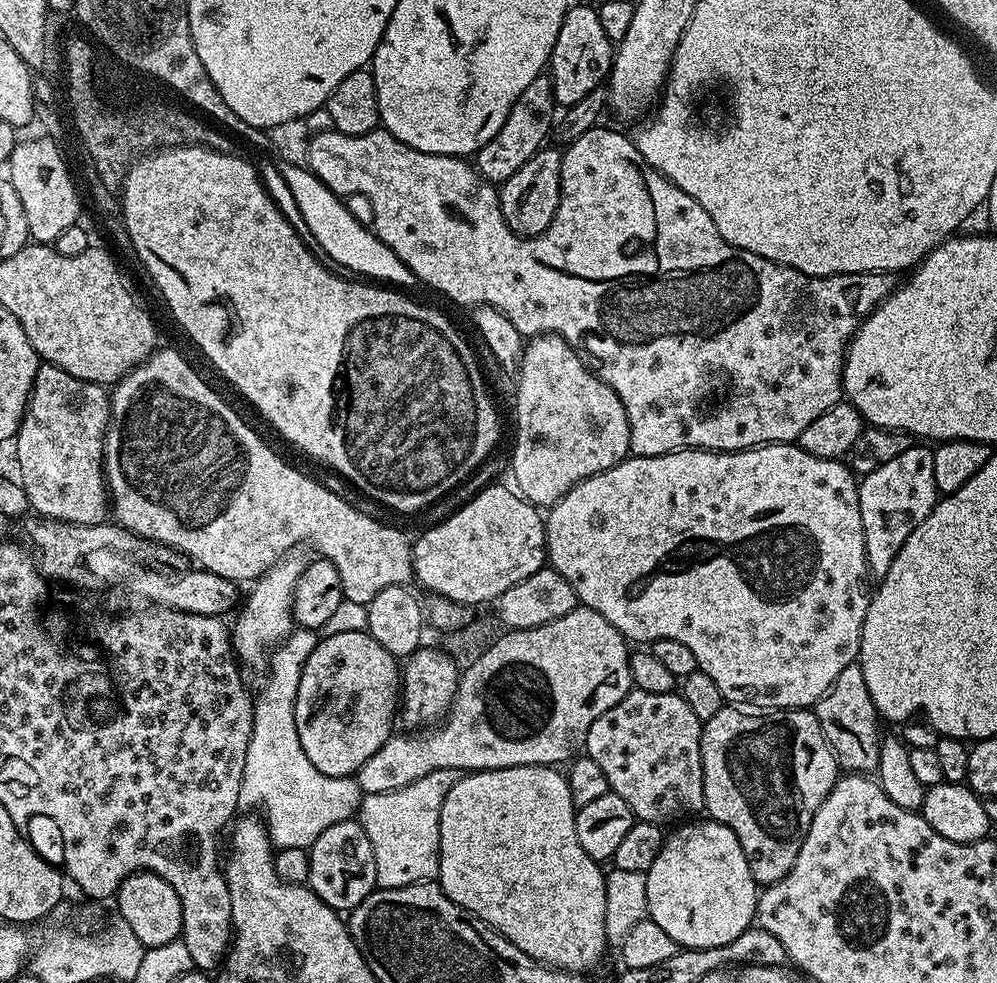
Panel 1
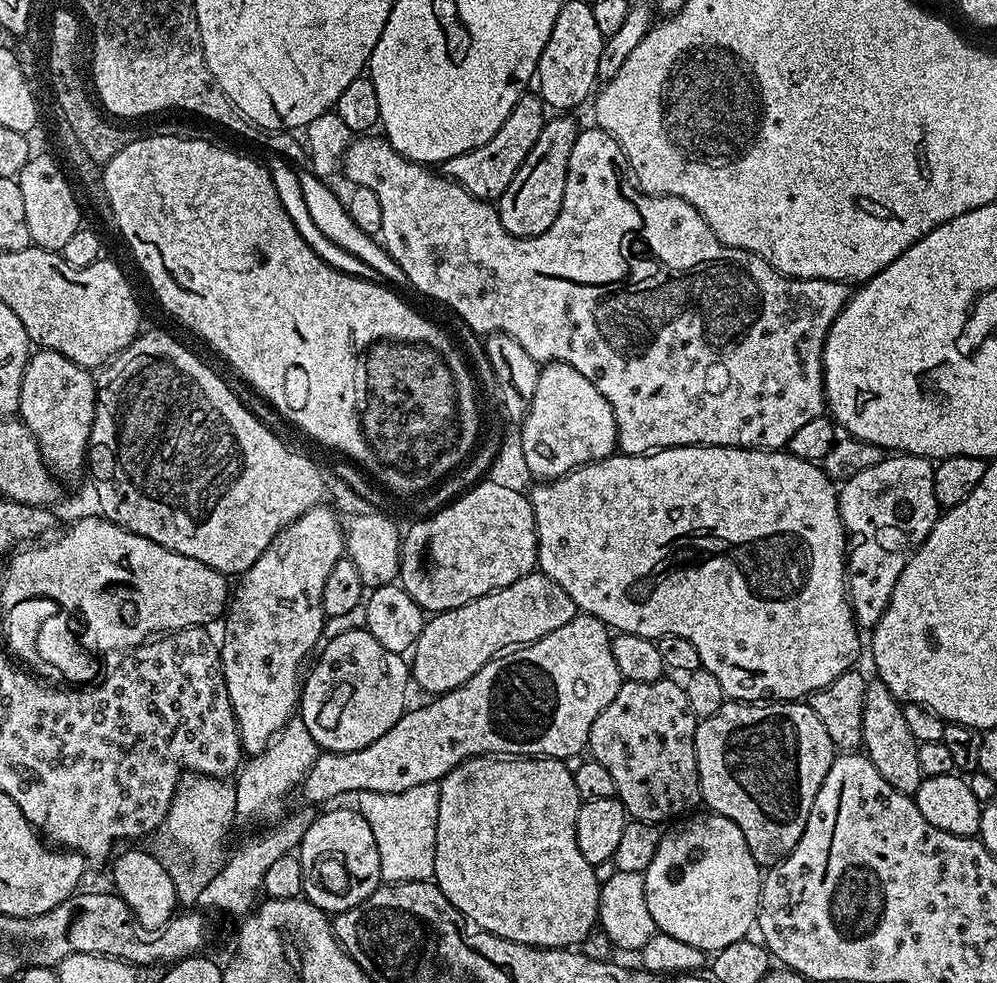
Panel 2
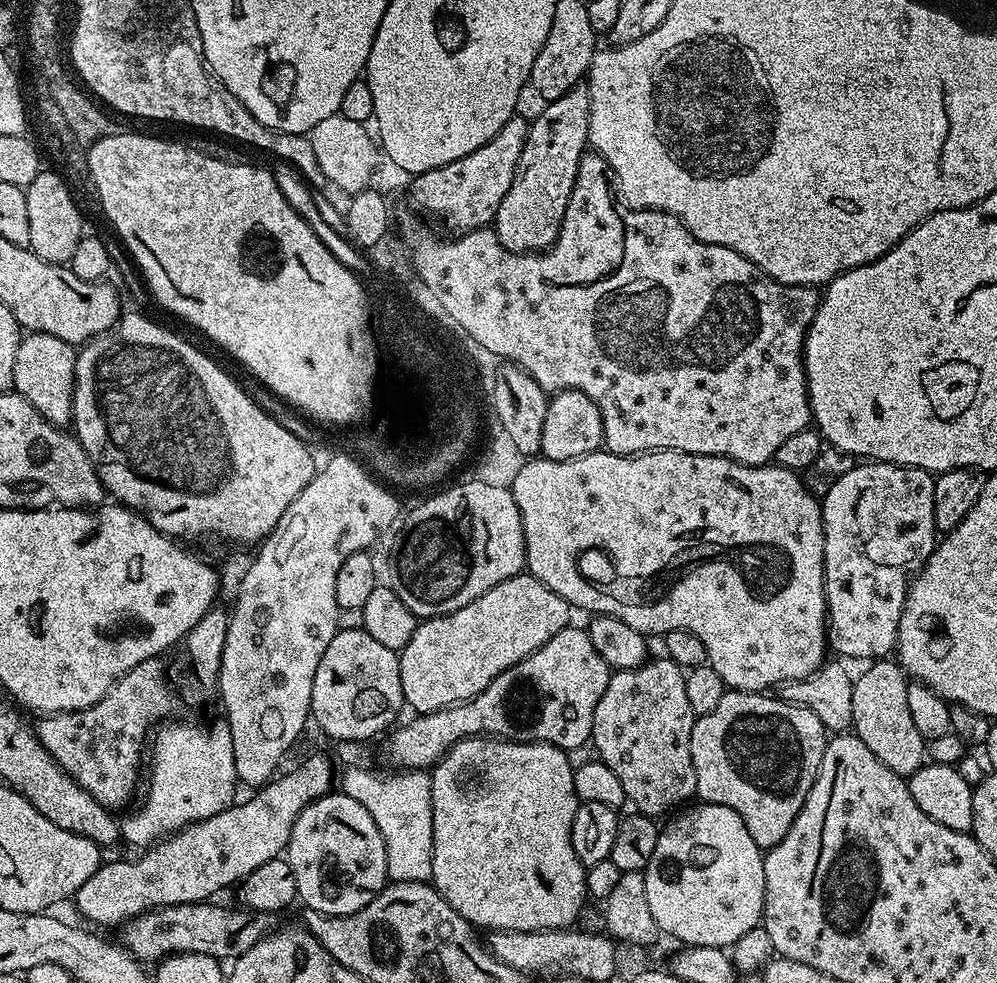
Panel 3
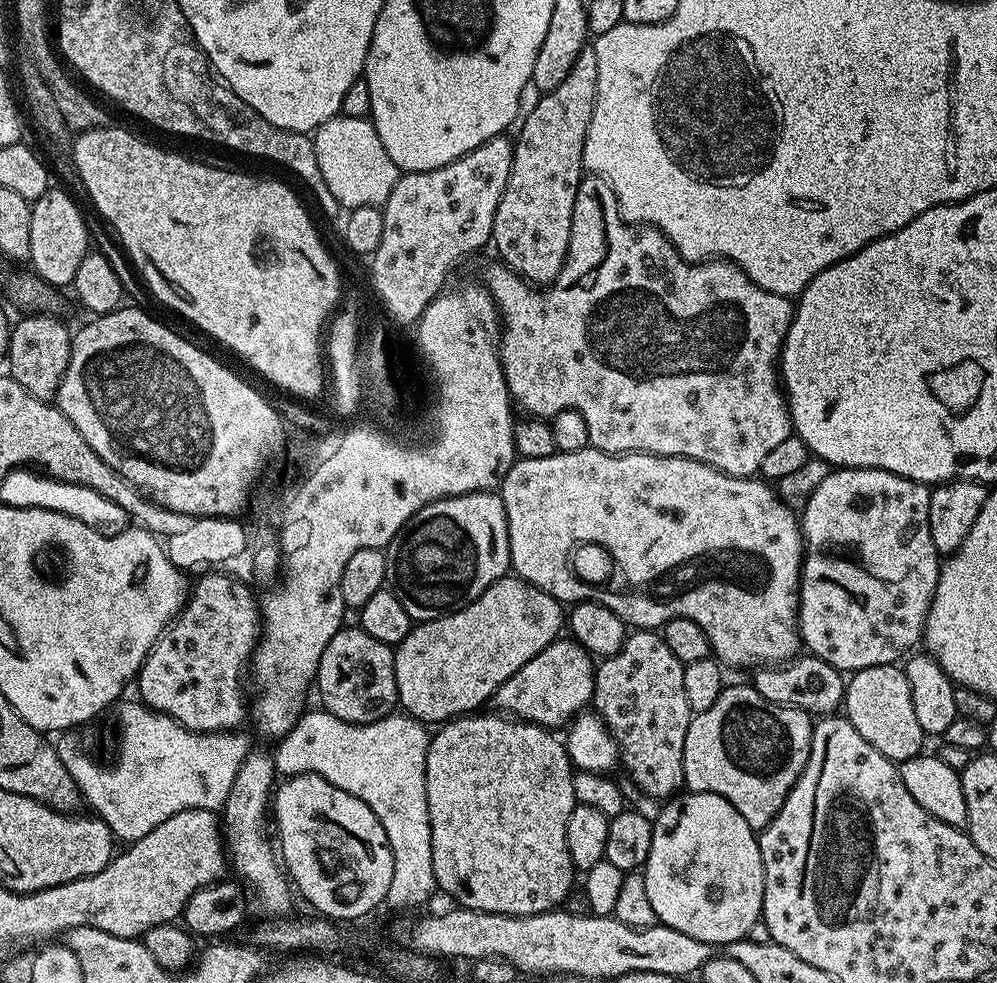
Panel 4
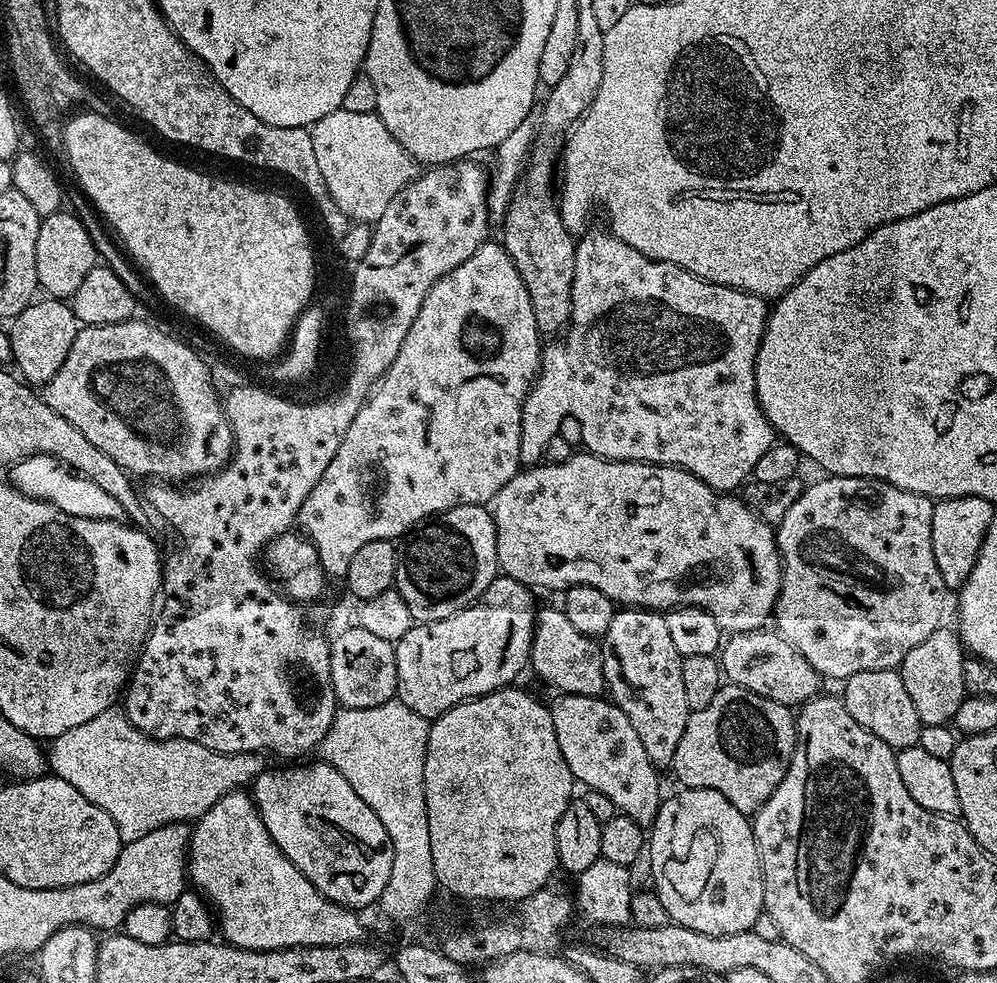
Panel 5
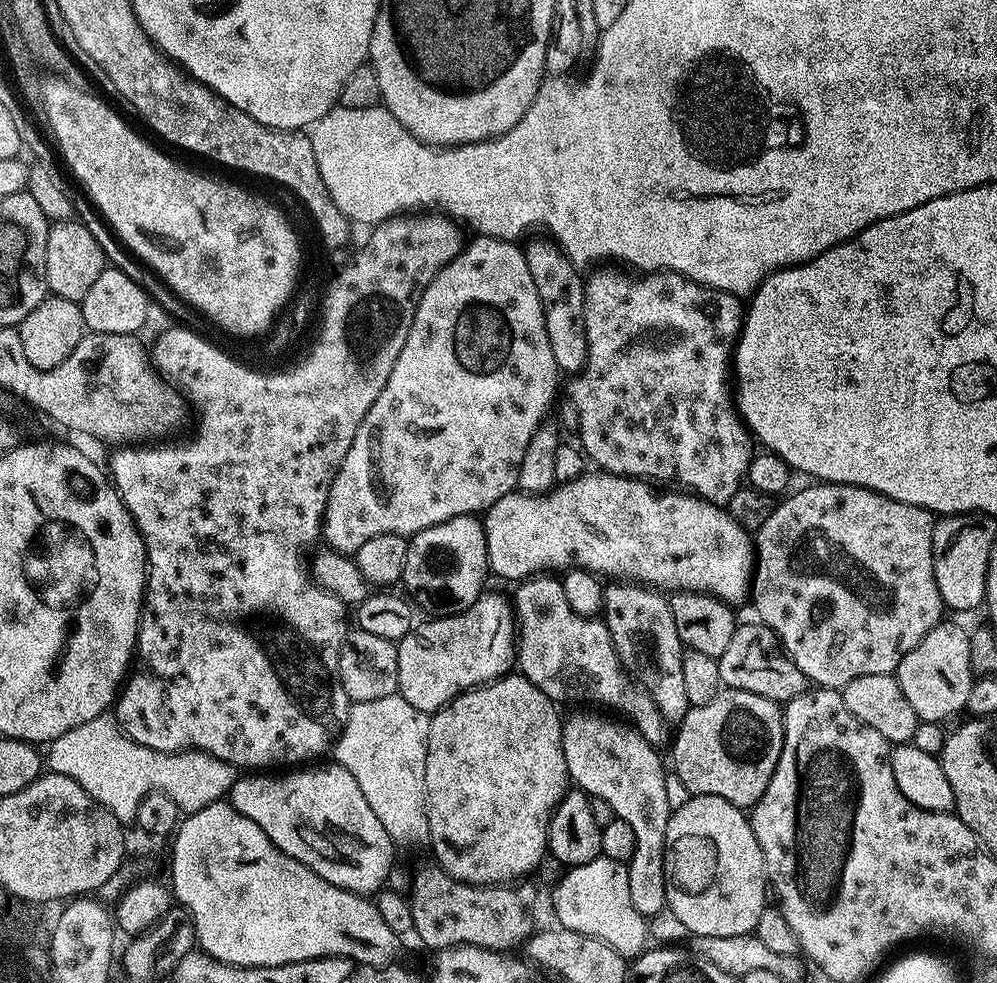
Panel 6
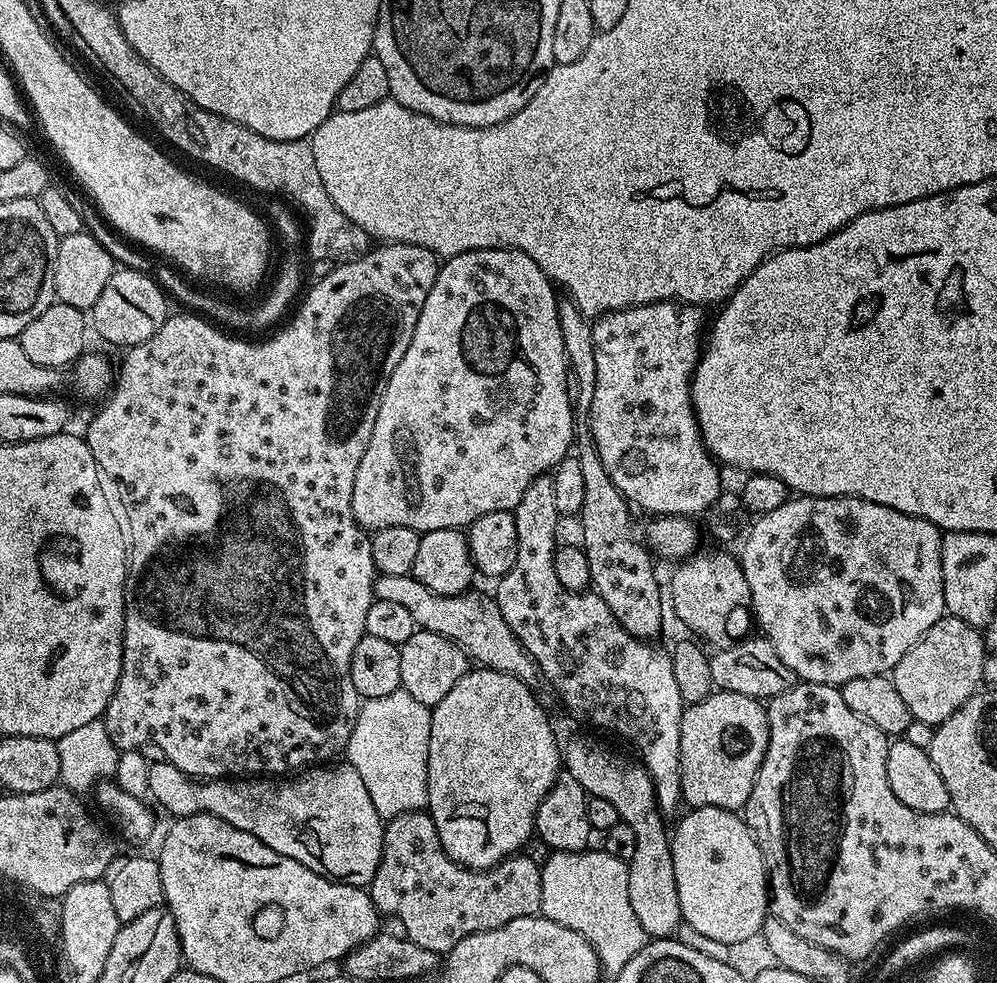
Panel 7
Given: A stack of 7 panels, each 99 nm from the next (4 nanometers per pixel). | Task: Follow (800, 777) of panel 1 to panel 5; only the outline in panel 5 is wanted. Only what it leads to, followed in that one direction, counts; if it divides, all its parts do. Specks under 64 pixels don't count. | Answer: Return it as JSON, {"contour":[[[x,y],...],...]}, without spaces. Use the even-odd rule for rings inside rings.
{"contour":[[[725,683],[710,706],[689,715],[678,750],[674,750],[671,771],[683,787],[718,790],[730,806],[754,814],[786,778],[795,745],[796,718],[789,705]]]}

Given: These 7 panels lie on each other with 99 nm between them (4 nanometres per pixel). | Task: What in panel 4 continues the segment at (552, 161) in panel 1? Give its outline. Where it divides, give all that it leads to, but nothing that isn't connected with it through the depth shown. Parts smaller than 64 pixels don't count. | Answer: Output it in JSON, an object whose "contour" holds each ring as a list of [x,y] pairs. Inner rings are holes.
{"contour":[[[585,46],[578,54],[578,58],[574,61],[574,66],[570,66],[570,74],[566,74],[566,79],[558,86],[554,86],[554,90],[543,93],[539,97],[540,101],[533,106],[523,117],[522,123],[519,125],[520,133],[514,136],[514,147],[512,149],[512,165],[510,166],[510,178],[506,182],[506,190],[502,194],[502,202],[498,202],[498,214],[494,214],[494,226],[492,227],[491,247],[496,247],[499,259],[517,276],[521,276],[533,286],[547,286],[558,278],[558,274],[562,270],[562,266],[566,262],[566,254],[570,246],[570,226],[574,218],[574,198],[578,194],[578,186],[582,179],[584,167],[584,143],[586,142],[586,130],[590,126],[590,118],[594,114],[594,102],[598,94],[598,58],[596,57],[596,49],[592,46]]]}

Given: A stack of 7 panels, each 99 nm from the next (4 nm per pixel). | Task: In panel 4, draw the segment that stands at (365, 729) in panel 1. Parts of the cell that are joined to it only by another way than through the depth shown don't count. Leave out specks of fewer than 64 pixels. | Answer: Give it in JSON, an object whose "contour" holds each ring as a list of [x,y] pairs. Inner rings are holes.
{"contour":[[[341,627],[330,646],[322,650],[322,662],[316,671],[314,688],[320,691],[323,711],[351,724],[369,724],[393,715],[396,695],[396,653],[378,638],[370,638],[360,628]]]}

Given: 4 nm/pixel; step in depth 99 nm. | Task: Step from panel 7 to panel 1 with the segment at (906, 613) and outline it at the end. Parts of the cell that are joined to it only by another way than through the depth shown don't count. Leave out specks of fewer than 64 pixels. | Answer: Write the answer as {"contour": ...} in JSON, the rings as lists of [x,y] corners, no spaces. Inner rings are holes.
{"contour":[[[928,446],[907,448],[898,458],[878,466],[869,476],[859,481],[860,509],[862,510],[862,530],[868,559],[868,571],[879,578],[890,570],[890,562],[902,550],[902,542],[930,514],[936,505],[938,493],[934,482],[933,449]]]}

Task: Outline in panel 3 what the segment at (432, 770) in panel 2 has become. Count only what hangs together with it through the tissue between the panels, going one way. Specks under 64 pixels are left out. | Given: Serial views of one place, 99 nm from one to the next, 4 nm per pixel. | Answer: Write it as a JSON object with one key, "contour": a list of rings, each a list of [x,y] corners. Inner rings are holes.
{"contour":[[[569,626],[554,634],[554,638],[534,650],[534,654],[522,658],[522,662],[502,670],[502,674],[498,674],[498,678],[494,678],[494,682],[490,682],[482,694],[467,704],[455,704],[437,712],[416,714],[411,717],[413,720],[409,724],[401,723],[387,737],[388,756],[396,763],[393,765],[397,769],[428,770],[466,736],[494,736],[502,740],[517,740],[523,744],[553,744],[565,750],[580,748],[591,741],[594,706],[598,706],[598,698],[602,698],[602,690],[606,690],[609,675],[609,666],[602,662],[598,650],[594,650],[594,642],[590,642],[587,631],[583,627]],[[308,756],[301,762],[297,768],[292,768],[288,773],[277,775],[275,778],[268,781],[267,784],[255,789],[251,793],[252,797],[249,800],[244,800],[241,804],[229,803],[218,814],[214,814],[210,818],[205,820],[199,820],[193,824],[187,824],[184,828],[178,832],[173,832],[170,836],[165,836],[163,840],[151,845],[147,850],[139,853],[140,857],[137,860],[112,860],[109,862],[101,863],[100,869],[97,870],[90,878],[86,878],[86,882],[79,888],[74,897],[74,903],[76,908],[85,916],[88,920],[93,920],[96,924],[117,924],[117,926],[123,926],[128,923],[129,920],[133,920],[135,916],[140,916],[143,912],[149,911],[153,908],[165,908],[166,906],[174,906],[175,904],[203,904],[211,901],[219,894],[223,888],[228,888],[239,885],[246,877],[250,875],[254,870],[258,870],[258,866],[262,866],[262,862],[270,862],[277,859],[287,849],[290,842],[290,834],[294,830],[294,822],[298,822],[298,814],[302,814],[302,810],[310,802],[314,802],[318,798],[327,796],[329,792],[334,788],[334,776],[332,780],[332,764],[324,756]]]}

